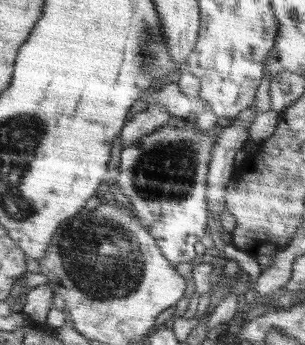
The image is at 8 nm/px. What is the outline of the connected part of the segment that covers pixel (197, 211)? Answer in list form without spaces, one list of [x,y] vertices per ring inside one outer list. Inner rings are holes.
[[[172,121],[135,146],[122,147],[116,188],[132,204],[169,265],[191,263],[196,257],[193,245],[207,233],[210,213],[205,186],[211,153],[221,133],[223,127],[203,131],[196,124]]]

